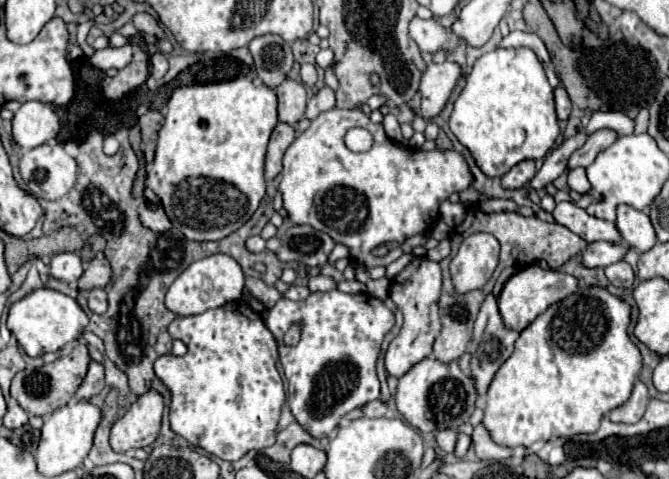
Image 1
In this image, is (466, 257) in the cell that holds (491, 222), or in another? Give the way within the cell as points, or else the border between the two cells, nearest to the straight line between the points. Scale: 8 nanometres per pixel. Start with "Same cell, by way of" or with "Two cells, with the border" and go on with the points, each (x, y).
Two cells, with the border (453, 256), (458, 252), (466, 235), (479, 232), (489, 233), (495, 235), (496, 239), (500, 242), (498, 266)

